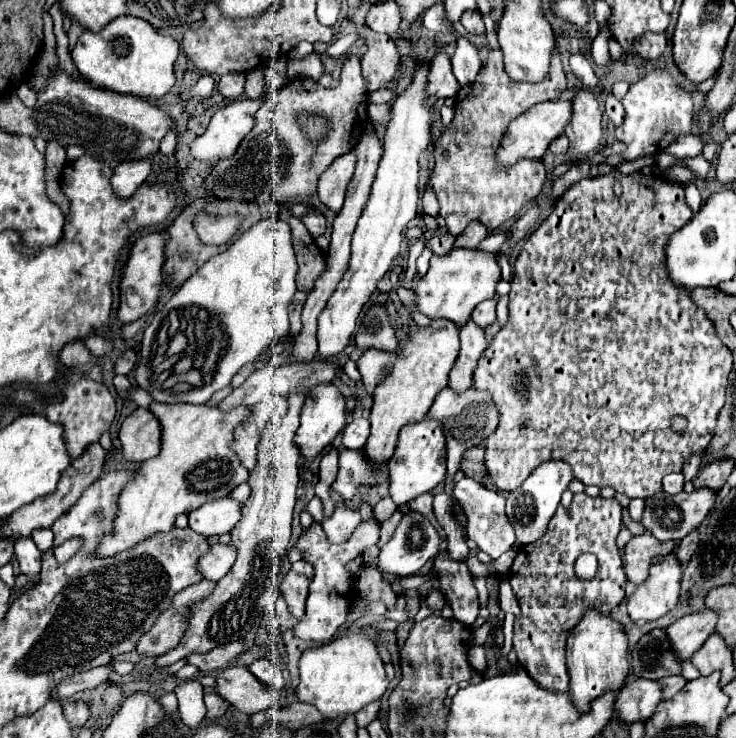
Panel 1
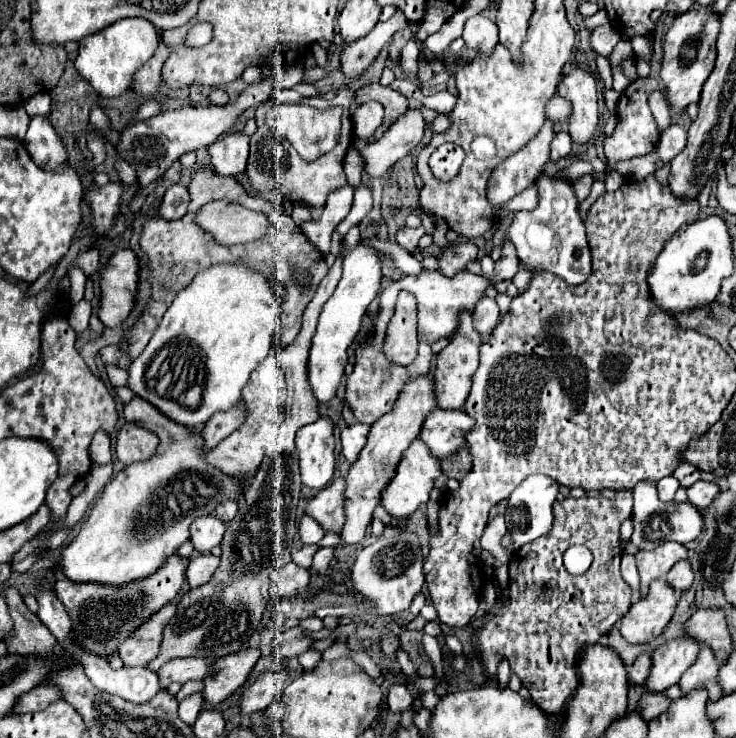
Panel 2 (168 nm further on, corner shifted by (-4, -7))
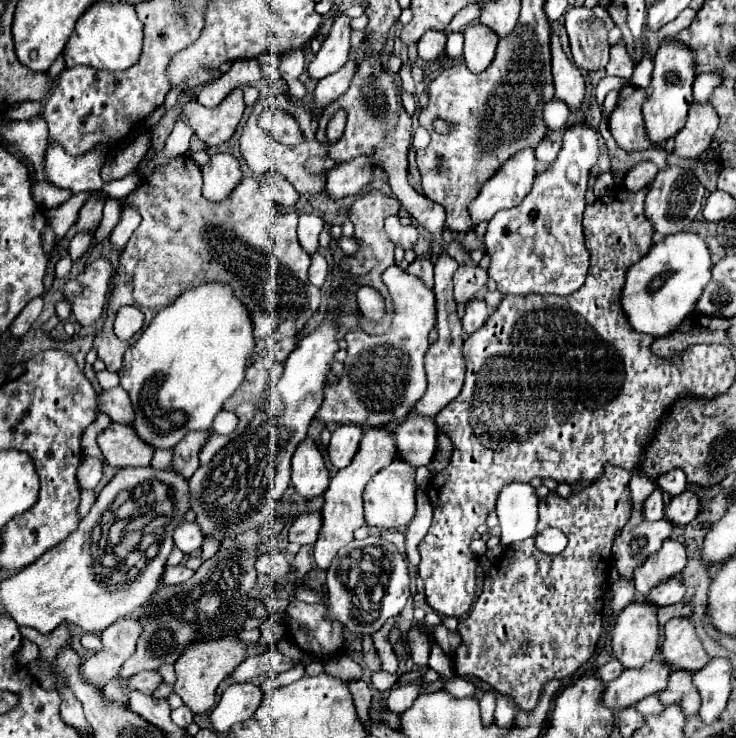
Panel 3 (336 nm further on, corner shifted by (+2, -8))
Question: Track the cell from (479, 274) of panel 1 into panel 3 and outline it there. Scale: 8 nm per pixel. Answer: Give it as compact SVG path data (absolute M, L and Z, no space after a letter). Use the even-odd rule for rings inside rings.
M396 264L384 272L384 284L394 300L392 328L384 336L348 332L348 358L338 384L326 388L324 404L316 414L322 422L352 422L374 428L404 420L420 396L426 392L424 356L428 334L436 326L436 294L418 276L410 276ZM386 344L386 346L384 346Z

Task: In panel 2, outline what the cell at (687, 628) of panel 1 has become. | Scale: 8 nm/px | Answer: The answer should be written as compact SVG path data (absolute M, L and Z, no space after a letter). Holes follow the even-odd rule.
M690 637L666 641L652 653L650 677L646 677L646 683L642 683L642 687L646 691L660 693L676 685L682 673L696 661L698 651L700 645Z

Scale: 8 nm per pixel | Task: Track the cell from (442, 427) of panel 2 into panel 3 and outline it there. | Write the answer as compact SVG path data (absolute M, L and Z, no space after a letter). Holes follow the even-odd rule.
M408 416L396 430L398 454L414 466L428 466L438 446L438 428L424 416Z

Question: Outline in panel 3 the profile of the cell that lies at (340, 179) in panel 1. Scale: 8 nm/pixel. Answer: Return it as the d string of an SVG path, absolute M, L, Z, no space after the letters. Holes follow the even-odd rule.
M300 214L298 216L298 242L308 252L314 254L318 250L318 236L324 228L324 220L318 214Z

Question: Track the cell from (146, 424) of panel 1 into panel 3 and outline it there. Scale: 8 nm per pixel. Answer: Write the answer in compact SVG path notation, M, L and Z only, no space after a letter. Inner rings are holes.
M112 422L100 436L98 444L102 448L104 460L110 466L126 468L126 466L150 466L154 448L146 444L132 426Z

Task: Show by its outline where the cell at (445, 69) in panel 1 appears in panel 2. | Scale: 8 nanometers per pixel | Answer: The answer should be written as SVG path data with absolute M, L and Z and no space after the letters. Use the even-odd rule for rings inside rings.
M410 109L406 115L402 115L396 123L388 127L382 139L370 143L366 149L360 151L364 171L370 177L382 177L396 161L406 157L420 143L424 127L426 123L420 111Z

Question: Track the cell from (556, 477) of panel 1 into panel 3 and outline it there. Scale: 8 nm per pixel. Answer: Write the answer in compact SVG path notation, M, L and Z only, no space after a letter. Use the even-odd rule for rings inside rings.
M512 482L498 494L500 542L504 548L522 542L536 534L538 524L538 494L528 482Z

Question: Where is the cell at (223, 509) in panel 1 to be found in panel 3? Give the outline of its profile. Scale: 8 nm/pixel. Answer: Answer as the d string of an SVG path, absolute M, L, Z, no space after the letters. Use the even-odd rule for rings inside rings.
M182 522L174 532L174 544L184 554L192 554L200 550L202 542L204 542L204 532L200 530L198 522Z

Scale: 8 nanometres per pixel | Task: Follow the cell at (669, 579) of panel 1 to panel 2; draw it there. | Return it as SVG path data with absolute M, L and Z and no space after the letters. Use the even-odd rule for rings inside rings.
M654 581L650 585L650 593L638 599L620 621L622 637L636 645L650 643L654 637L662 635L672 619L678 599L680 593L668 587L666 581Z

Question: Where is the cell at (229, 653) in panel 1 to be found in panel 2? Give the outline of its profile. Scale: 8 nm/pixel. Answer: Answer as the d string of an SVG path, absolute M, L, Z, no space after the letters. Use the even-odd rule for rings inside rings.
M174 659L170 661L168 665L160 667L158 669L158 677L162 681L162 689L166 689L170 683L178 681L178 683L186 683L190 679L198 681L198 679L204 679L204 675L208 673L208 667L210 667L212 661L206 661L206 659Z

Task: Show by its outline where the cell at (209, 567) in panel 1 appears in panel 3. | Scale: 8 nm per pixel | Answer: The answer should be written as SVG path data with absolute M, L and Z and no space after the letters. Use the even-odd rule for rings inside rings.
M178 564L178 566L166 566L164 582L166 582L166 584L184 584L184 582L188 582L192 576L194 576L194 570L186 568L184 564Z

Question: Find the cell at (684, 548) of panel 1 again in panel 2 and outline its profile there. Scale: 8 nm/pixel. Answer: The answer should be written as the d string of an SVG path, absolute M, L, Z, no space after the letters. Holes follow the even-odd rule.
M688 559L674 565L674 569L670 569L670 573L666 575L666 583L676 591L688 591L692 581L694 581L694 573Z

